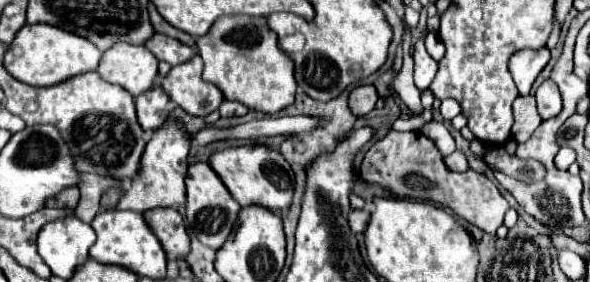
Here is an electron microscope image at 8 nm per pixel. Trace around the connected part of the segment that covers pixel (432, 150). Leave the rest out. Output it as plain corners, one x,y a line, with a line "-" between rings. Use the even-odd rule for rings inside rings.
389,130
387,136
375,142
365,154
359,166
359,176
365,184
381,186
397,198
429,200
439,206
447,206
457,216
461,216
463,220
481,228
487,234
497,232
497,228
503,224
505,212
509,210
507,200
501,196
497,186
489,178
473,170
467,170
463,174
451,172
443,164
443,156
437,150
437,146
427,136
417,132

